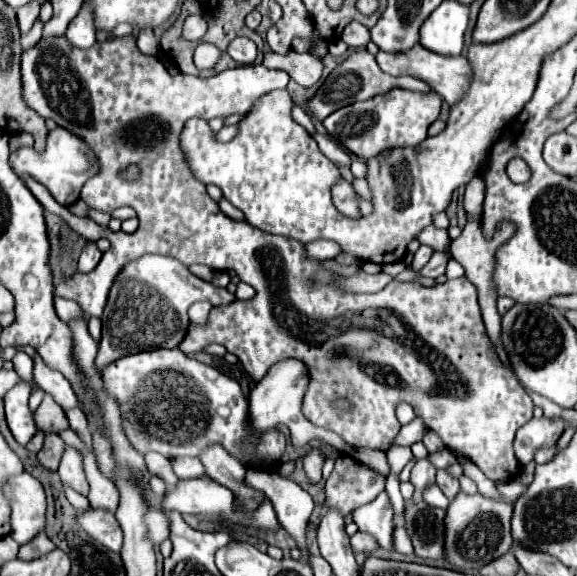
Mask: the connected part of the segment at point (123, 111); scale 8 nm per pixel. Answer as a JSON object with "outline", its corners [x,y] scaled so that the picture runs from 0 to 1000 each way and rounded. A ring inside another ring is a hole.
{"outline":[[[231,61],[203,64],[196,71],[185,68],[179,75],[165,75],[158,85],[130,85],[120,82],[113,64],[95,64],[71,68],[64,82],[40,92],[36,141],[40,175],[57,193],[64,193],[75,207],[92,207],[109,224],[120,224],[127,234],[151,245],[154,259],[165,266],[172,297],[144,321],[140,345],[154,359],[185,370],[224,356],[241,377],[241,398],[234,405],[196,405],[182,394],[175,415],[189,415],[192,432],[179,439],[172,460],[158,474],[137,474],[120,488],[106,488],[95,498],[95,512],[130,519],[147,547],[175,550],[203,474],[210,474],[224,453],[258,439],[303,446],[324,464],[345,457],[369,470],[407,470],[421,491],[432,491],[445,505],[445,512],[438,523],[404,523],[397,530],[369,533],[355,568],[331,561],[331,571],[310,602],[321,616],[334,616],[366,595],[380,595],[397,613],[414,620],[442,665],[452,661],[480,627],[525,627],[536,641],[525,720],[542,738],[581,748],[608,776],[667,783],[695,745],[685,710],[692,700],[709,700],[719,710],[719,720],[737,731],[744,748],[757,752],[782,783],[795,783],[820,800],[851,835],[889,832],[899,821],[899,804],[889,786],[889,762],[893,748],[924,724],[927,703],[893,658],[889,644],[861,620],[834,554],[827,502],[809,481],[771,488],[754,498],[730,498],[718,488],[679,486],[669,502],[646,512],[598,512],[567,495],[574,474],[563,470],[556,457],[529,446],[522,422],[452,405],[428,384],[400,384],[359,339],[355,321],[334,307],[328,280],[314,259],[314,224],[321,214],[331,203],[352,203],[362,210],[369,203],[393,203],[404,196],[425,200],[452,165],[497,151],[501,130],[494,123],[470,123],[459,113],[418,113],[359,137],[317,127],[296,134],[272,99],[248,95],[237,85]],[[224,286],[237,286],[244,297],[231,314],[213,307],[213,297]],[[640,536],[671,536],[685,543],[698,561],[692,589],[678,589],[643,568],[605,568],[598,575],[598,554],[605,557],[605,543],[629,543]],[[584,693],[605,696],[605,710],[588,710],[581,703]]]}

